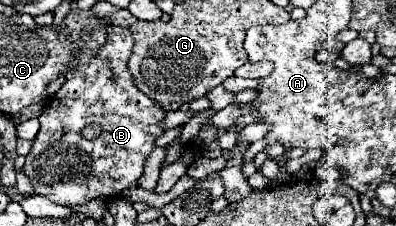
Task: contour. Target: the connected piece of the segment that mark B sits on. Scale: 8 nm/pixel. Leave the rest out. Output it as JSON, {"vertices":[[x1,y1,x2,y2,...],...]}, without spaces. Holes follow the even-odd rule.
{"vertices":[[109,26,107,32,107,42,99,48,99,54,93,58,89,54,81,54,79,66,65,74,65,84,47,100,47,110,39,116,41,130,33,140,33,148,27,154,23,168,25,176,29,176,33,182,35,194,41,194,61,206,85,204,99,196,117,198,123,190,135,188,139,176,143,174,143,162,155,148,155,138,163,134,159,122,165,118,165,110,137,90,133,76,127,70,127,60,133,50,131,32,119,26],[87,124,99,124,101,134,93,140,85,140,81,130]]}

